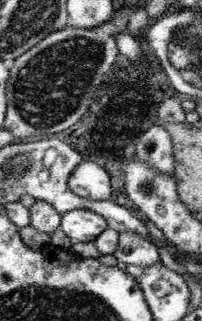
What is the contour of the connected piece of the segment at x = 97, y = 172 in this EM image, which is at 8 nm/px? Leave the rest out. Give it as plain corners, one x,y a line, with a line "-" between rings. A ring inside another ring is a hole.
82,160
69,175
69,190
78,197
92,201
106,201
112,193
110,176
102,166

